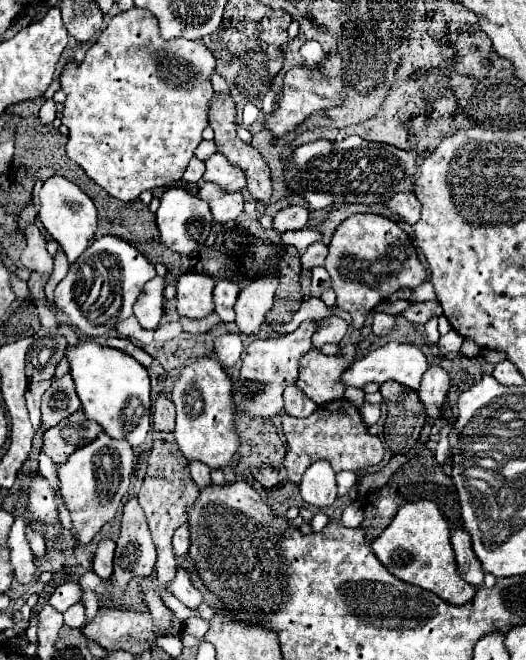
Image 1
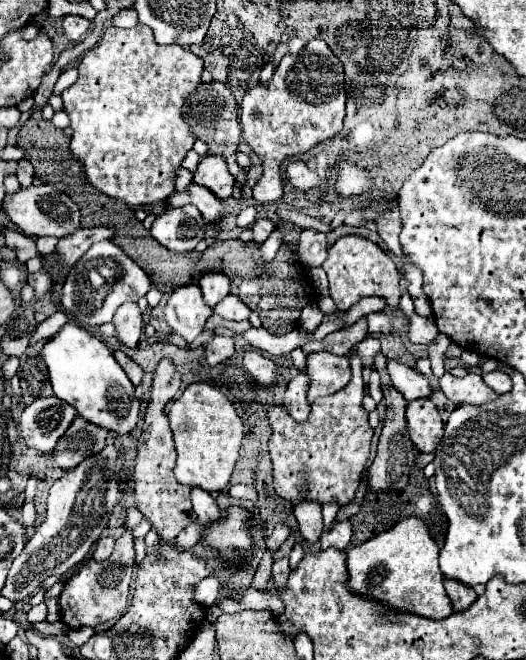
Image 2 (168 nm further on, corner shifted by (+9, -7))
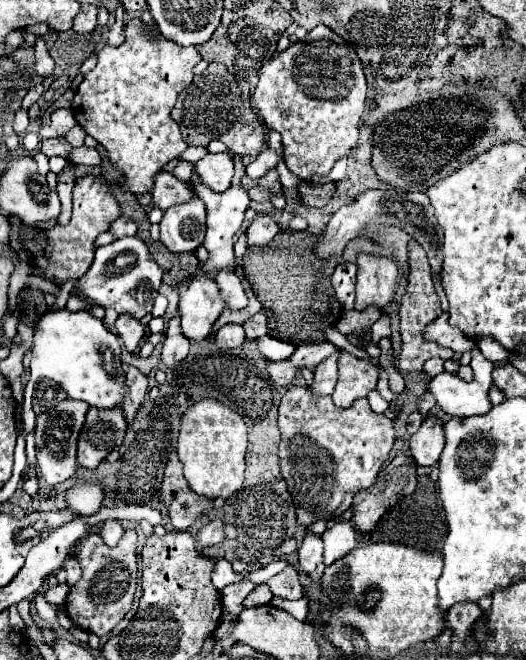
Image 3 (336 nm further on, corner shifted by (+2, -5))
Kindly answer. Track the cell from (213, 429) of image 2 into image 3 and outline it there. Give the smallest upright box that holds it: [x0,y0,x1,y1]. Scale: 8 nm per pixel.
[178,399,248,499]

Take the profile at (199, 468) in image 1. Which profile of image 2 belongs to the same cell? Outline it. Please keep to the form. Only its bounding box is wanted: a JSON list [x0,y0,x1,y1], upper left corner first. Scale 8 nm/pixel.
[191,487,221,525]

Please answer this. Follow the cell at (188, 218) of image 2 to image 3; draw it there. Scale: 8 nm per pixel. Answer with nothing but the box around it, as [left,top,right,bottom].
[160,199,204,253]

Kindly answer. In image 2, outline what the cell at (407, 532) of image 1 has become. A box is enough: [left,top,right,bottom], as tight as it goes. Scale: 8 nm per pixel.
[347,517,453,619]

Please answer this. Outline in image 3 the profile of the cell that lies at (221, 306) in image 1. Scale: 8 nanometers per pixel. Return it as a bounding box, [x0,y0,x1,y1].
[188,171,250,279]

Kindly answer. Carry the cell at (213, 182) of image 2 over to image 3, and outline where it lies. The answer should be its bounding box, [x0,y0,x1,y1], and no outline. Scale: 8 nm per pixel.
[196,153,234,193]

